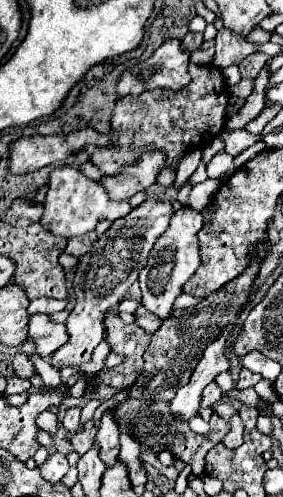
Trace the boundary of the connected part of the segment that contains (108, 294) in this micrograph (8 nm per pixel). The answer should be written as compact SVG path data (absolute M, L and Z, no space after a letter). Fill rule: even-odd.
M148 198L140 206L136 206L130 214L122 220L114 220L114 224L96 240L86 256L80 258L72 290L76 294L76 306L72 308L66 326L68 326L68 342L58 348L50 356L50 364L62 372L66 366L78 366L92 358L94 348L104 340L104 314L116 306L126 290L138 280L140 270L146 266L150 250L154 248L156 240L166 232L170 218L172 218L172 200L168 198Z

